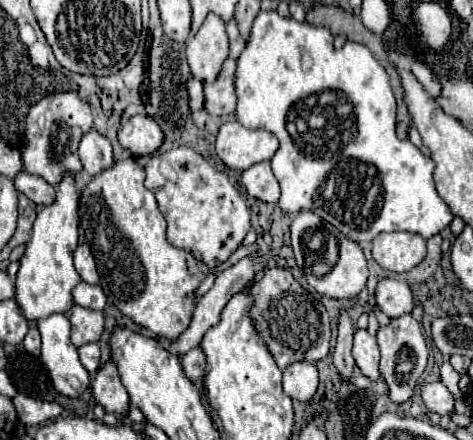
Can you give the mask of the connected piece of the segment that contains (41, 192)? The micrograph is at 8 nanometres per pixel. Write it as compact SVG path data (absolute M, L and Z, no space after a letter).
M18 172L16 176L16 190L26 194L36 204L50 204L54 202L54 186L44 182L38 176L30 176L28 172Z

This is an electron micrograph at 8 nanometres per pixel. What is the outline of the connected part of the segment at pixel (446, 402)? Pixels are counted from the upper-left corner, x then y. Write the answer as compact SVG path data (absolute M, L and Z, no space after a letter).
M432 382L422 386L422 402L430 412L440 416L450 416L454 412L454 396L442 382Z

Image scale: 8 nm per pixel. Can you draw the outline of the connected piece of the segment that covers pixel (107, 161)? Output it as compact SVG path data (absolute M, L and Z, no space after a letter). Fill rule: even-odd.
M90 130L82 136L78 154L80 154L80 162L82 162L84 170L90 176L94 176L94 174L98 174L98 170L104 170L106 166L114 164L110 140L96 130Z

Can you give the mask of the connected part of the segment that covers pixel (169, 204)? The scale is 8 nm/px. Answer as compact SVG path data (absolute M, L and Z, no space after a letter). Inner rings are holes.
M188 146L154 154L146 164L146 188L156 196L166 218L166 238L172 246L190 252L214 272L242 244L250 230L250 210L224 172L218 172L202 154Z

